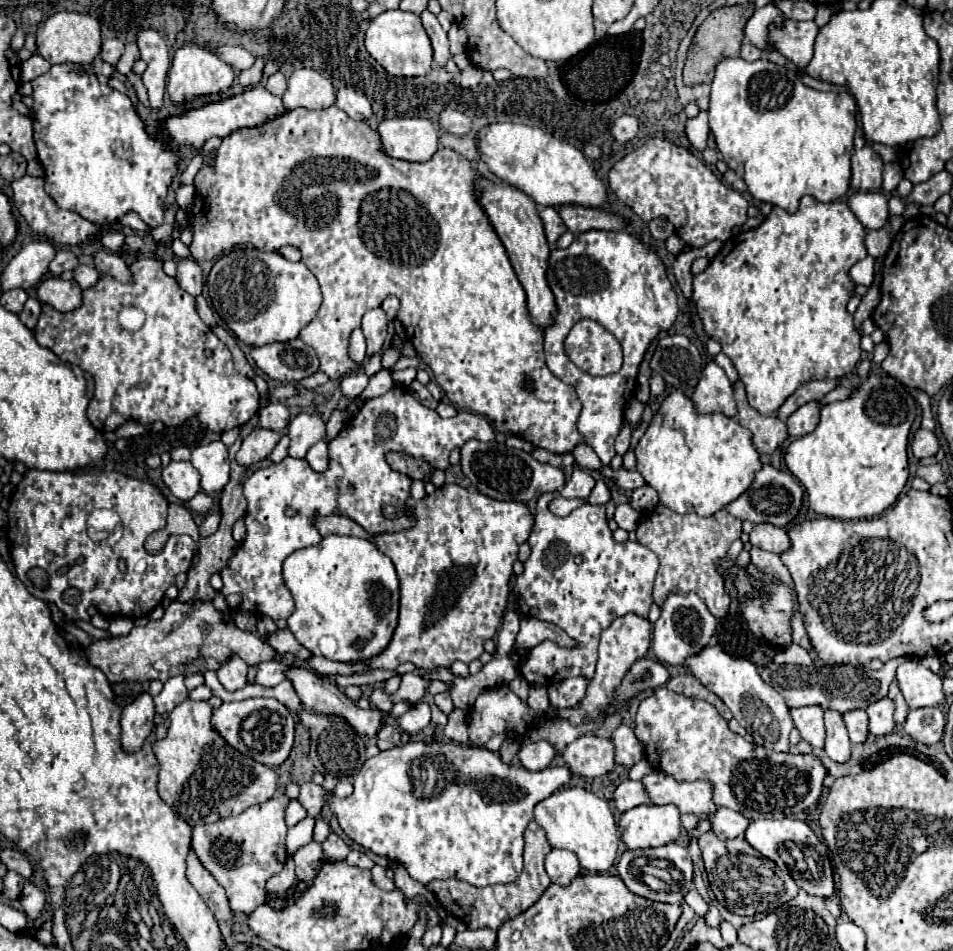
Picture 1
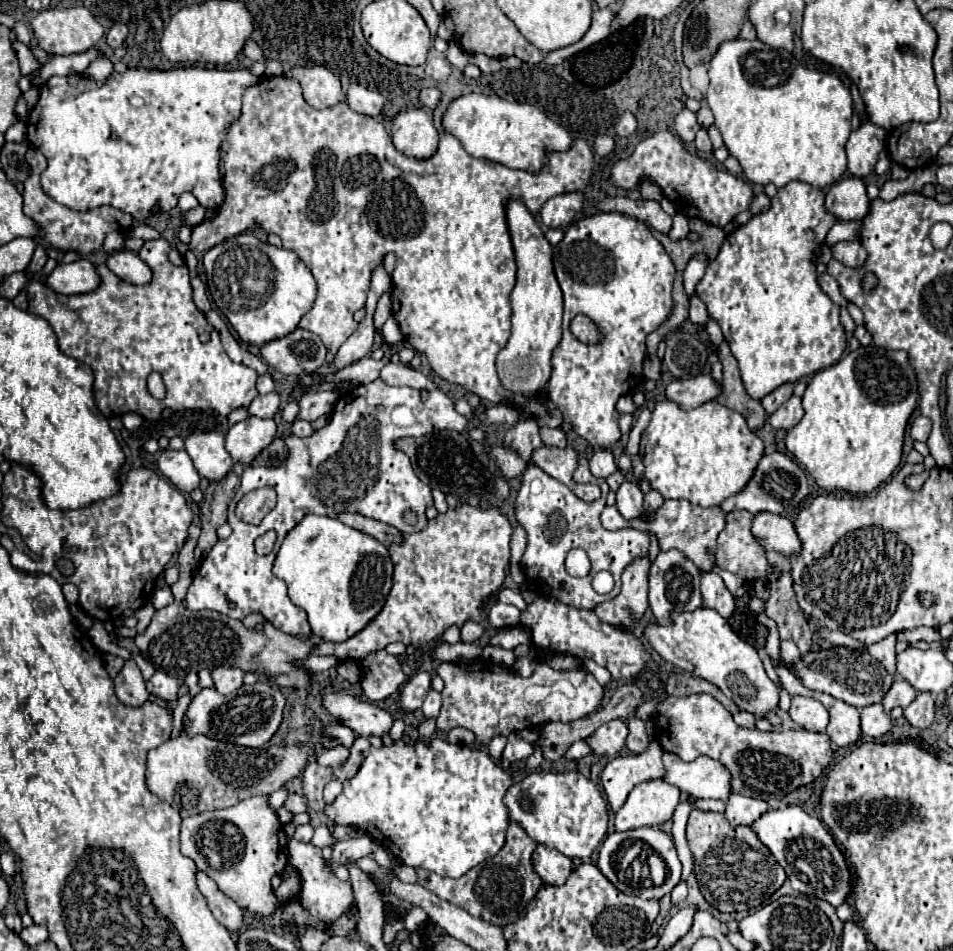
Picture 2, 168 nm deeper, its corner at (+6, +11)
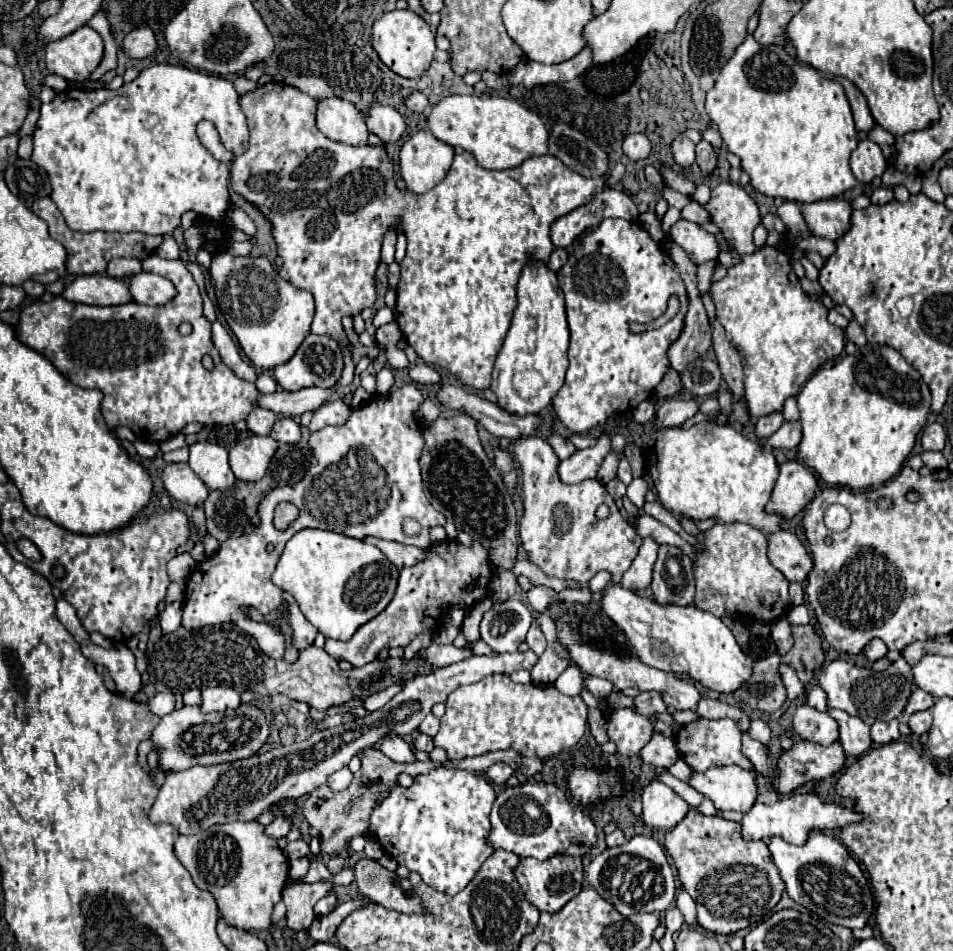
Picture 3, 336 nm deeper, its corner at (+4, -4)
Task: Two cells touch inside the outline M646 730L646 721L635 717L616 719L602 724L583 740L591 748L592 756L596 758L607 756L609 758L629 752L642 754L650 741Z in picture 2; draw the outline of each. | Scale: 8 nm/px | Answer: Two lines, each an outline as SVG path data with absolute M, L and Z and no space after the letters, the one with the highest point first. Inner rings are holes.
M634 714L625 719L628 727L628 736L625 741L625 750L631 754L642 754L650 741L646 730L646 721L635 717Z
M616 719L602 724L583 740L591 748L592 756L596 758L607 756L609 758L624 754L625 741L628 736L628 727L625 719Z

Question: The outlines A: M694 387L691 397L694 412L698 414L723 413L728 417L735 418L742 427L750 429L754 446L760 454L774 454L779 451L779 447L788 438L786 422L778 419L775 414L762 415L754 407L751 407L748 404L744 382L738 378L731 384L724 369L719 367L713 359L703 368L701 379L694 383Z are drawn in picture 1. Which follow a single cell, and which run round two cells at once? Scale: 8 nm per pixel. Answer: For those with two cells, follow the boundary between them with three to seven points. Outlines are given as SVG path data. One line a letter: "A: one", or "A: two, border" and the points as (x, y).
A: two, border (733, 384), (732, 393), (736, 403), (736, 417)

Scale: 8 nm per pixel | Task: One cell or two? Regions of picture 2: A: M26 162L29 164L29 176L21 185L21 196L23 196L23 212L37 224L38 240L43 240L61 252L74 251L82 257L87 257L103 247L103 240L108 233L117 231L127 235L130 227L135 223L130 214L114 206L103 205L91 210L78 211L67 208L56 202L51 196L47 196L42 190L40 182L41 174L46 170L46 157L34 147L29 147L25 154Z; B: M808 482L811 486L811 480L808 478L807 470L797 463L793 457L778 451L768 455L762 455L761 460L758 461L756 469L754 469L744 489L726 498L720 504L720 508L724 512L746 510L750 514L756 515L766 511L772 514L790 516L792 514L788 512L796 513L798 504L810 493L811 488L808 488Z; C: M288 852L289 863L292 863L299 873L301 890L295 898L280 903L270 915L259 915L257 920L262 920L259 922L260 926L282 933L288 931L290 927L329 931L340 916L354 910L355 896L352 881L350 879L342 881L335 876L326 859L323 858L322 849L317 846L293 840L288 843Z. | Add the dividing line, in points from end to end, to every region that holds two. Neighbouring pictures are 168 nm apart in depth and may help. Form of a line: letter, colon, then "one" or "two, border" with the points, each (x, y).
A: one
B: one
C: one

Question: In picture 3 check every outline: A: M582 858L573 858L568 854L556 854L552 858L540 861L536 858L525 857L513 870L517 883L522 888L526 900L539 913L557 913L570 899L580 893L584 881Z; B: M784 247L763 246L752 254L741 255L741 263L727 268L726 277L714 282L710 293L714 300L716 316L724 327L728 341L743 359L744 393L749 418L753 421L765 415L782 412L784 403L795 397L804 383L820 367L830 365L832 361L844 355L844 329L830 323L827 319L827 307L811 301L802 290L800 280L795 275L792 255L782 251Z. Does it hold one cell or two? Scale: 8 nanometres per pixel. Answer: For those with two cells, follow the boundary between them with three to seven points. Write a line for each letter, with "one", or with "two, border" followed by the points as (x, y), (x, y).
A: one
B: one

